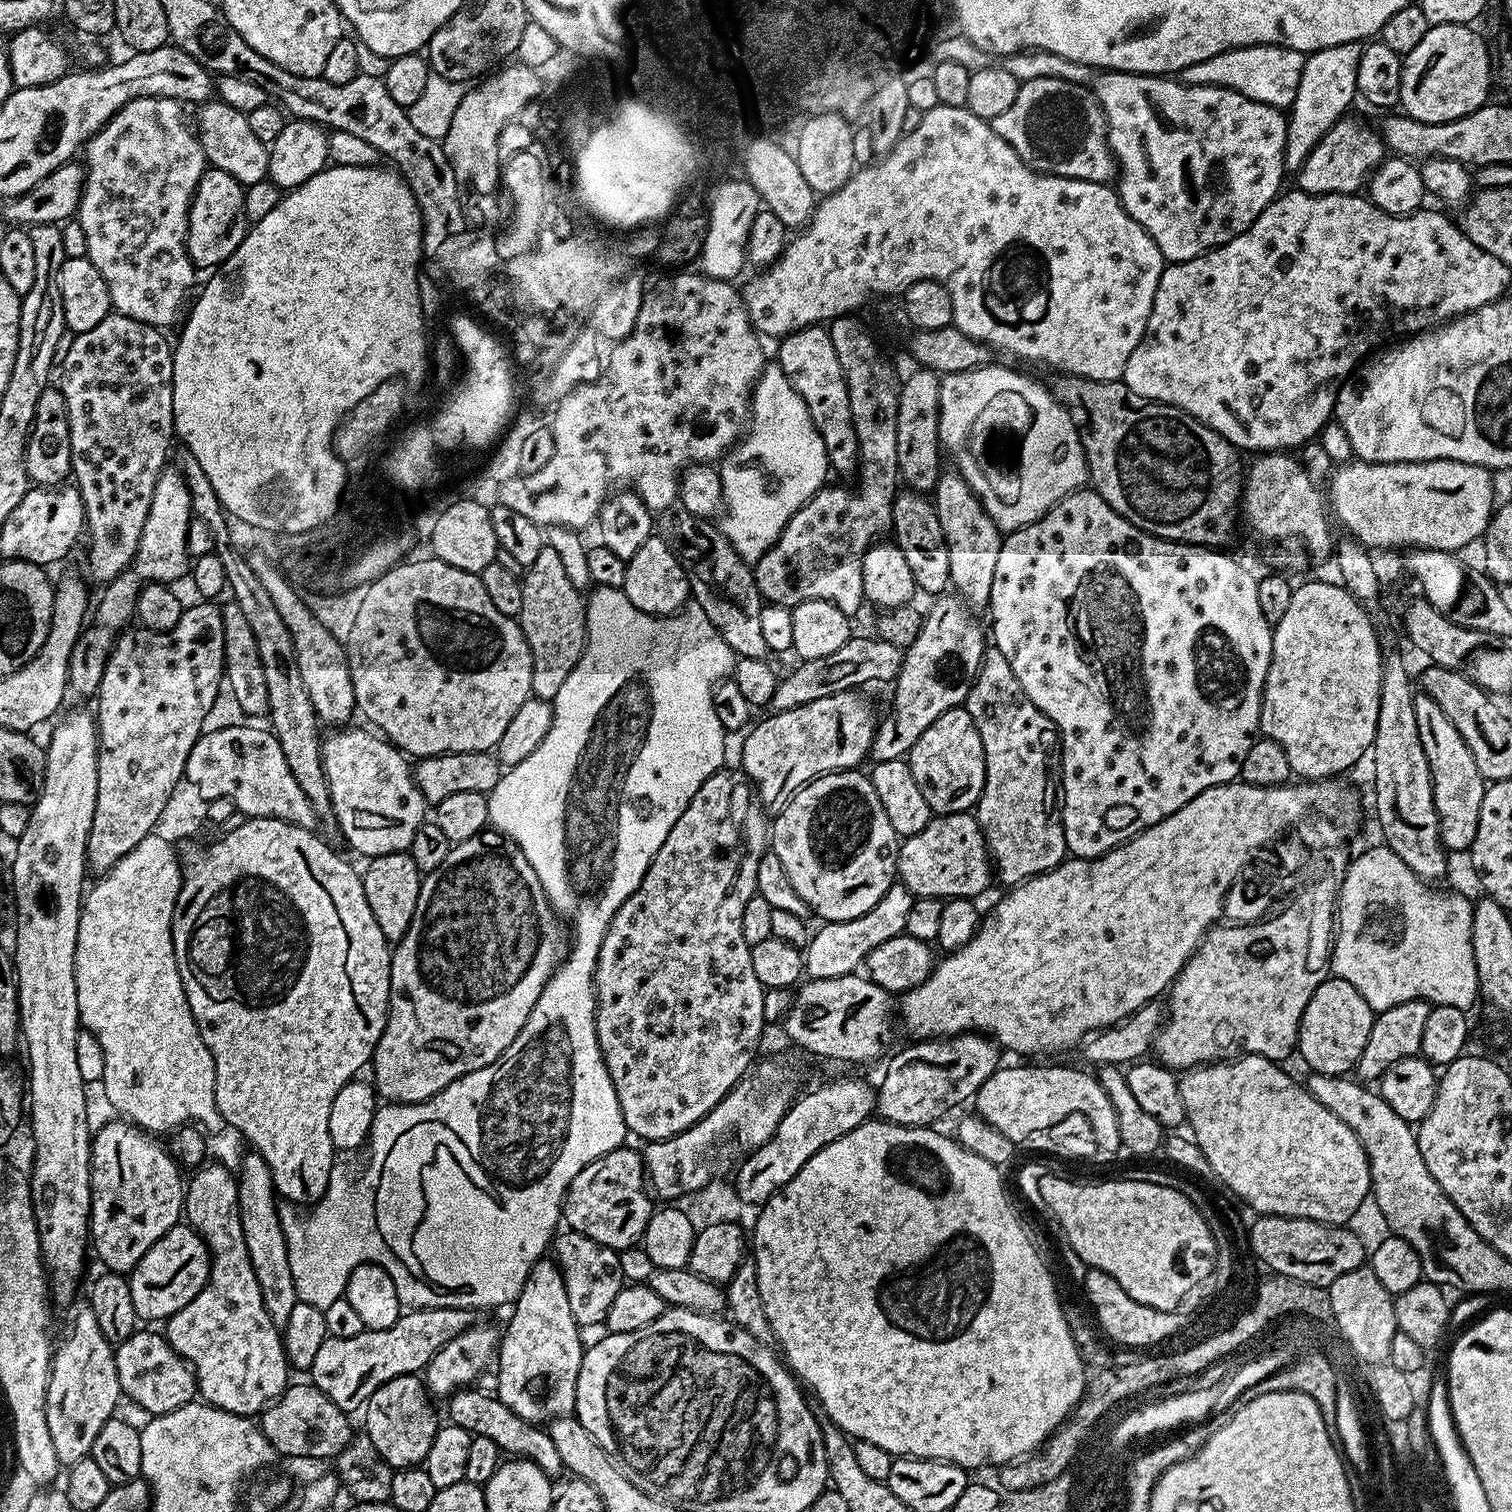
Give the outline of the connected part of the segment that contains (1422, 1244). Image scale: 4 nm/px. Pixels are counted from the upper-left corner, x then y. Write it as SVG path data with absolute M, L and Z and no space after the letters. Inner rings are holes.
M1312 1074L1309 1077L1306 1080L1308 1093L1318 1098L1330 1114L1338 1114L1338 1118L1342 1118L1342 1122L1358 1134L1358 1142L1362 1142L1370 1162L1370 1195L1377 1202L1380 1218L1387 1222L1391 1235L1400 1236L1414 1246L1422 1262L1423 1279L1445 1289L1463 1290L1465 1293L1492 1292L1502 1287L1504 1280L1500 1272L1510 1268L1509 1261L1478 1235L1470 1222L1466 1222L1458 1206L1450 1202L1442 1186L1434 1182L1434 1174L1430 1174L1430 1170L1426 1170L1426 1162L1422 1162L1422 1150L1418 1150L1413 1125L1394 1114L1394 1110L1390 1110L1390 1102L1386 1102L1375 1087L1359 1079L1347 1075Z

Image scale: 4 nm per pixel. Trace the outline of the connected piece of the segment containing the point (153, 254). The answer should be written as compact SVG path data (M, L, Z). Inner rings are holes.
M139 96L137 100L130 101L126 106L122 106L118 111L95 134L92 139L84 145L82 149L84 173L84 192L80 195L80 206L78 209L78 221L80 220L80 232L84 235L84 248L90 263L98 269L98 274L106 278L106 286L110 290L113 309L121 312L126 318L134 318L138 322L152 324L155 328L167 329L167 324L172 324L176 320L176 315L180 312L180 307L189 299L188 291L192 288L192 283L196 280L198 269L188 256L188 211L192 205L192 197L196 195L196 187L202 178L206 167L204 151L200 145L199 135L190 125L184 121L185 109L181 101L167 100L164 96Z

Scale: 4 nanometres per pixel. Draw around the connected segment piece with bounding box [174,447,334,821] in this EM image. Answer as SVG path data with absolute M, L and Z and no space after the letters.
M185 447L179 449L180 453L175 453L174 464L179 468L180 473L184 475L186 486L190 490L190 502L192 503L192 514L195 519L201 520L212 531L215 537L215 553L218 558L222 558L222 566L226 570L226 578L228 579L227 591L232 592L231 599L242 610L242 614L246 614L246 622L250 622L250 630L254 630L254 642L258 642L258 654L262 658L262 670L266 670L266 690L268 691L268 711L267 715L272 716L272 724L270 723L270 731L276 737L278 746L282 746L282 754L286 754L286 766L290 766L290 774L294 774L294 782L298 782L298 786L302 786L302 794L306 794L306 798L310 798L310 802L314 806L317 817L321 821L333 819L332 799L330 798L330 786L326 778L326 770L322 762L322 754L320 753L320 745L322 743L321 721L316 718L314 710L314 702L310 702L310 694L306 690L306 682L302 682L302 674L298 670L298 662L296 661L296 651L294 650L294 638L290 634L290 630L286 626L286 622L282 622L282 614L278 614L274 602L270 598L270 594L266 590L266 586L262 586L262 582L258 582L258 574L254 574L254 570L248 565L247 559L238 549L232 545L232 540L228 537L229 517L224 511L222 502L218 498L218 494L214 494L214 486L210 486L210 478L206 478L206 473L202 471L202 466L198 466L198 458L194 458L194 454L190 454L190 450Z

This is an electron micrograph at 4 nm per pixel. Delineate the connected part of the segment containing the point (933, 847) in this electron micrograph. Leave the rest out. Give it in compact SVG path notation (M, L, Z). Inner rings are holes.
M971 811L933 815L926 830L903 837L898 848L896 870L899 883L905 884L916 898L980 898L994 884L988 847L980 823Z

